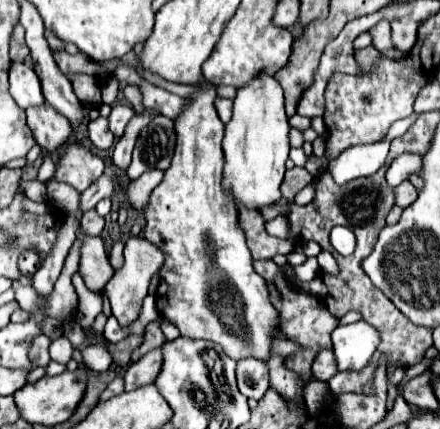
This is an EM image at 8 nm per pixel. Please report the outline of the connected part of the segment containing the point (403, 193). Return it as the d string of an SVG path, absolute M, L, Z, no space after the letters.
M411 182L399 184L395 192L397 192L397 206L401 206L401 208L407 208L417 198L417 190L415 190L415 186Z

